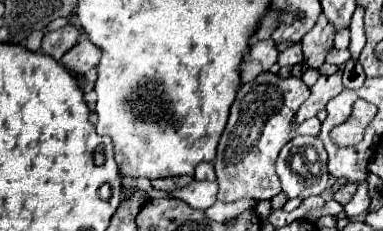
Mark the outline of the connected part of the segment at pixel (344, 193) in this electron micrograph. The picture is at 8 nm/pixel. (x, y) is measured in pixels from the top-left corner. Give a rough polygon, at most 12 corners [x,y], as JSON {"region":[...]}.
{"region":[[352,183],[342,185],[334,193],[334,201],[338,201],[340,205],[346,205],[358,185]]}

